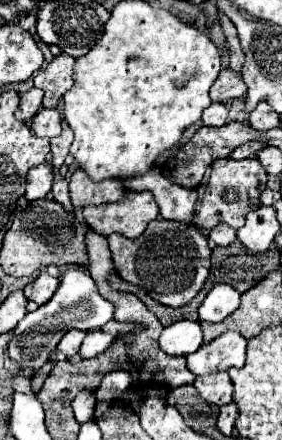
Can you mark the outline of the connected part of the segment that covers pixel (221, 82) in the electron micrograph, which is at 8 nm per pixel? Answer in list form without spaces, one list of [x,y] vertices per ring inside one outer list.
[[[230,68],[222,70],[220,76],[216,78],[216,82],[210,88],[210,98],[214,102],[222,102],[222,104],[226,104],[226,102],[230,102],[234,98],[242,98],[244,94],[246,94],[246,84]]]

